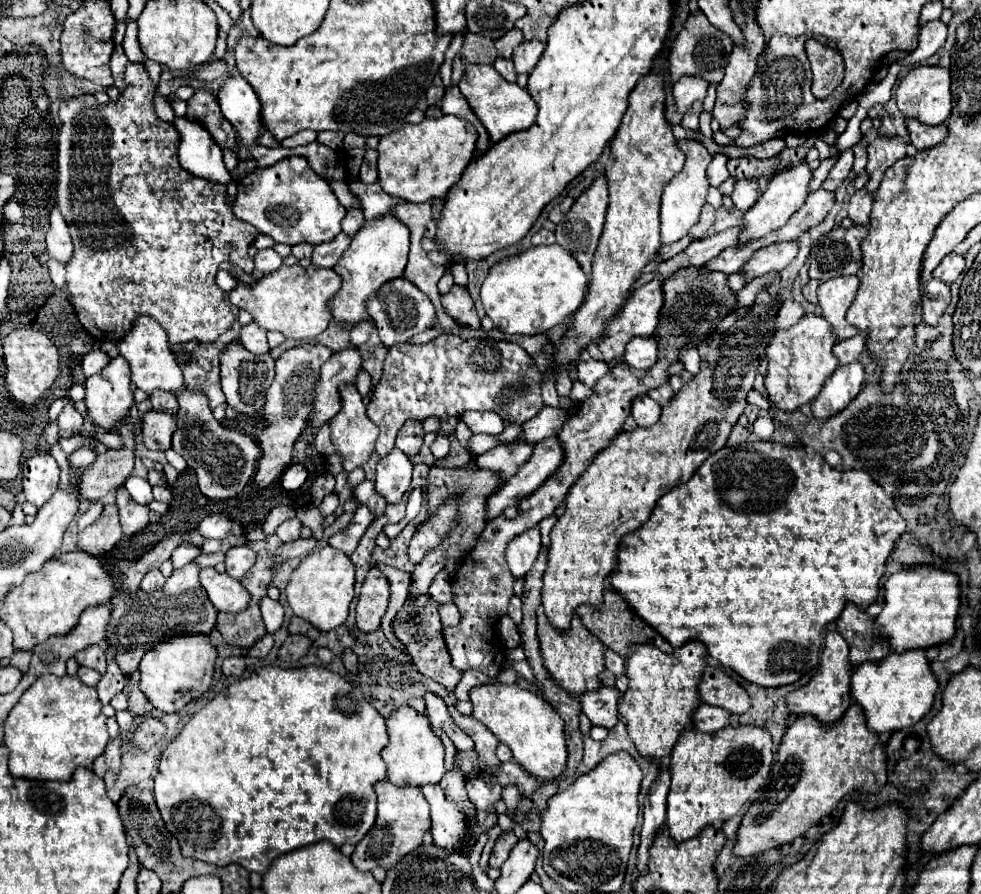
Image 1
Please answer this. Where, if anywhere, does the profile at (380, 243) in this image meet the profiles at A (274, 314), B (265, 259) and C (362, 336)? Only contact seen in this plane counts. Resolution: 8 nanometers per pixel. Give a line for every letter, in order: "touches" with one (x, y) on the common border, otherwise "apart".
A: touches (336, 293)
B: apart
C: touches (360, 321)

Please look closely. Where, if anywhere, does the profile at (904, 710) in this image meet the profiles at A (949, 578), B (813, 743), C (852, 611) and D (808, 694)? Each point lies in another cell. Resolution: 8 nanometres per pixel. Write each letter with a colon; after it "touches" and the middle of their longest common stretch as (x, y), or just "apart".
A: touches (909, 649)
B: touches (865, 717)
C: touches (873, 660)
D: touches (850, 683)

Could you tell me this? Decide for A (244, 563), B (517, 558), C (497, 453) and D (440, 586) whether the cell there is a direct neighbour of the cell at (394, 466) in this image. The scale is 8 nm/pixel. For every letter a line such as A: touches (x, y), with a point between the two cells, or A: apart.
A: apart
B: apart
C: apart
D: apart

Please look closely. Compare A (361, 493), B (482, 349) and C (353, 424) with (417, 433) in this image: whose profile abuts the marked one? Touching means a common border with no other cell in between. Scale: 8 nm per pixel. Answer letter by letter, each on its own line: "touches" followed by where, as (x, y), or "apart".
A: apart
B: touches (401, 427)
C: apart

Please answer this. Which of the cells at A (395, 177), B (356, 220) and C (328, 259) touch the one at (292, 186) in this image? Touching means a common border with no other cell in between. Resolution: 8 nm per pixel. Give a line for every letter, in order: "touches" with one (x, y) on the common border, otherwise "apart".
A: apart
B: touches (341, 220)
C: touches (328, 239)

